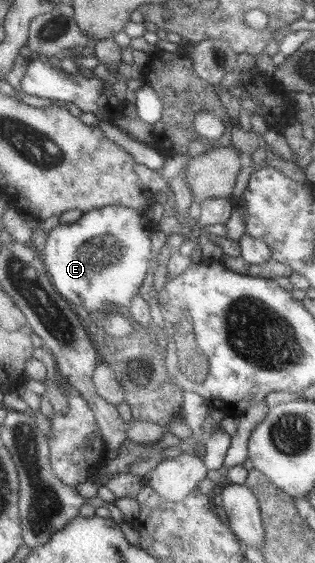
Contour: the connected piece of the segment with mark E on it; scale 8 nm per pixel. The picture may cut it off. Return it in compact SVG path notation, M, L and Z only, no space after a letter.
M108 205L99 209L94 209L84 212L83 215L75 223L65 223L54 227L51 231L47 232L47 242L45 249L42 251L43 260L51 276L52 282L56 285L58 292L68 299L71 304L81 305L89 313L106 314L106 312L116 309L120 306L132 306L132 299L138 295L144 280L146 280L146 271L148 270L148 261L150 261L150 232L154 229L150 220L146 218L145 212L134 209L129 206L116 206Z

